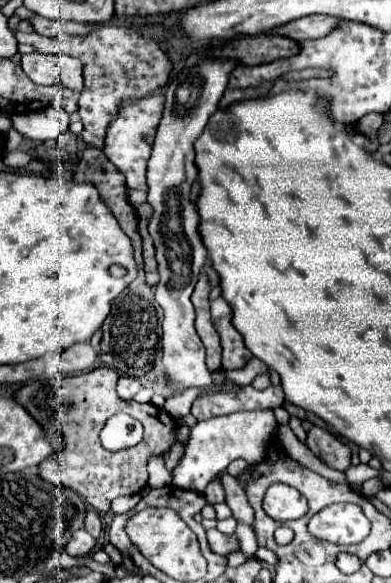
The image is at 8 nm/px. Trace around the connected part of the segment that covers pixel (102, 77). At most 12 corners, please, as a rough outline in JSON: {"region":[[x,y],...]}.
{"region":[[116,24],[86,36],[24,34],[36,52],[82,62],[82,138],[104,148],[130,98],[168,84],[170,60]]}

